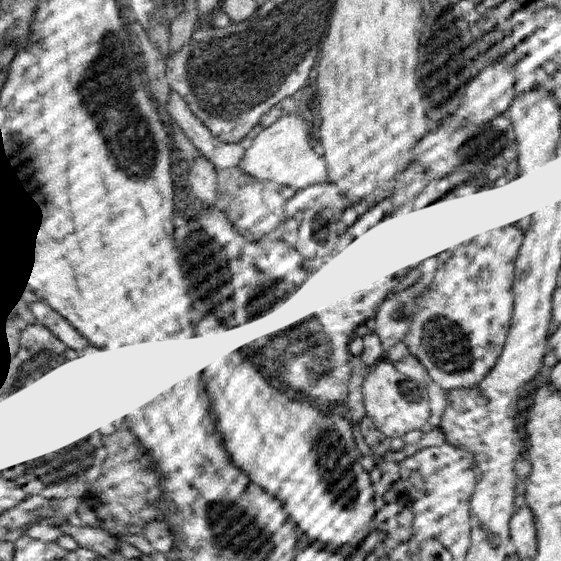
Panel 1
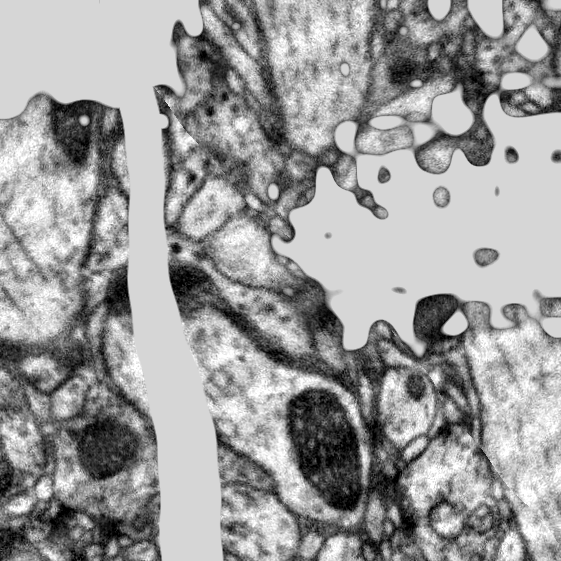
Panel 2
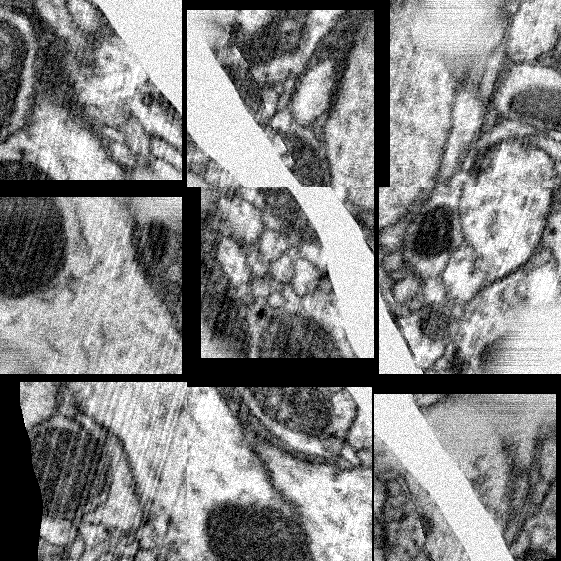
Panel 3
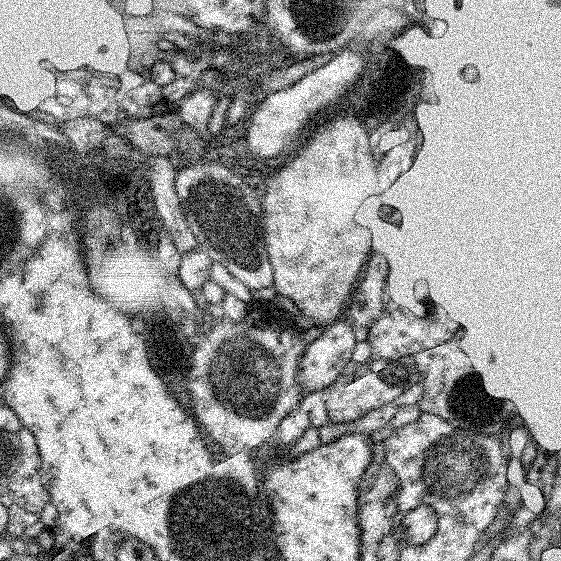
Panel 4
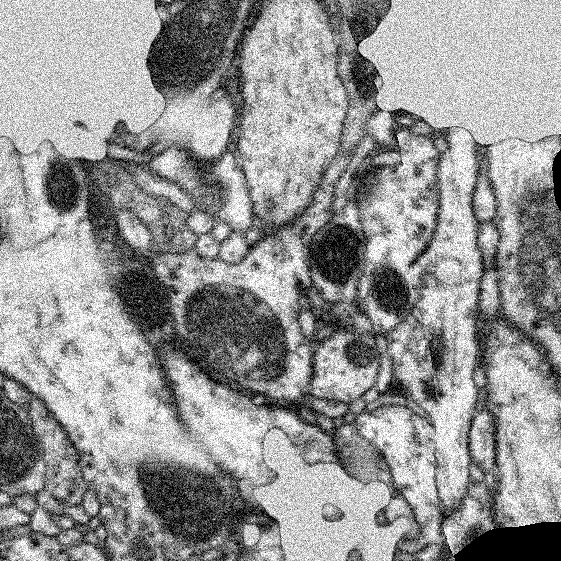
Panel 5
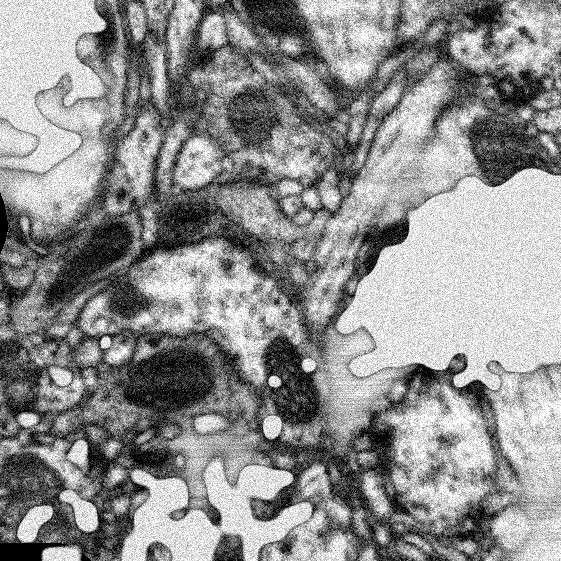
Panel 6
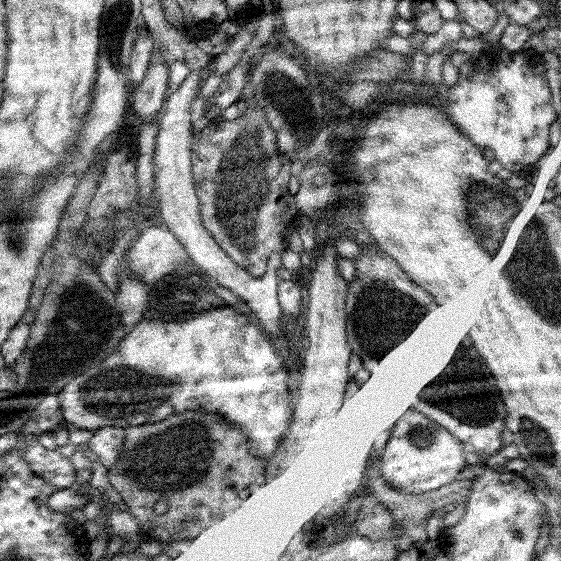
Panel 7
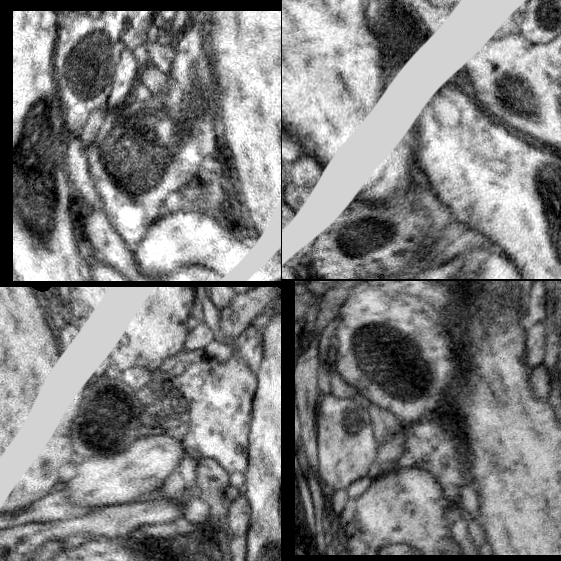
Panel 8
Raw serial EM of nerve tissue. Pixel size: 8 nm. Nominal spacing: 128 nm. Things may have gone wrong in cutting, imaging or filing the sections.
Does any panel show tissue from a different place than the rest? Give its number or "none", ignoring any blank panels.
none

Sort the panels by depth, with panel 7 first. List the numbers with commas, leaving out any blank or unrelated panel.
7, 6, 2, 8, 1, 5, 3, 4

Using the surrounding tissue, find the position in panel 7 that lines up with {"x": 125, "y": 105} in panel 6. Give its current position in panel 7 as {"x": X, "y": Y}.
{"x": 91, "y": 181}

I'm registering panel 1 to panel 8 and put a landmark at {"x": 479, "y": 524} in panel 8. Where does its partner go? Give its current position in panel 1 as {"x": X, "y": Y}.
{"x": 513, "y": 485}

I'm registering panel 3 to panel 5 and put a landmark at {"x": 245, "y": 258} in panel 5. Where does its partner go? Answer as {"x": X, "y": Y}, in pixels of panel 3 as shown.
{"x": 321, "y": 278}

